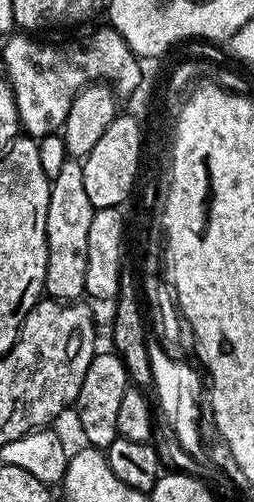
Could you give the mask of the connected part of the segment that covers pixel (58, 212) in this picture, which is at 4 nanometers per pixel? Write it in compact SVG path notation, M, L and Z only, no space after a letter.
M68 158L61 166L61 174L57 174L57 178L52 180L49 194L45 292L50 299L75 302L84 295L89 226L96 211L89 202L89 193L85 191L82 163L78 159Z

